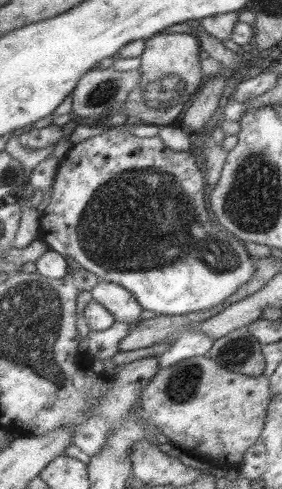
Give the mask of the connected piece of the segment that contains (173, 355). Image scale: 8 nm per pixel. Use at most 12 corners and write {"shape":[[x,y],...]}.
{"shape":[[182,332],[159,356],[157,372],[185,358],[207,356],[203,332]]}

